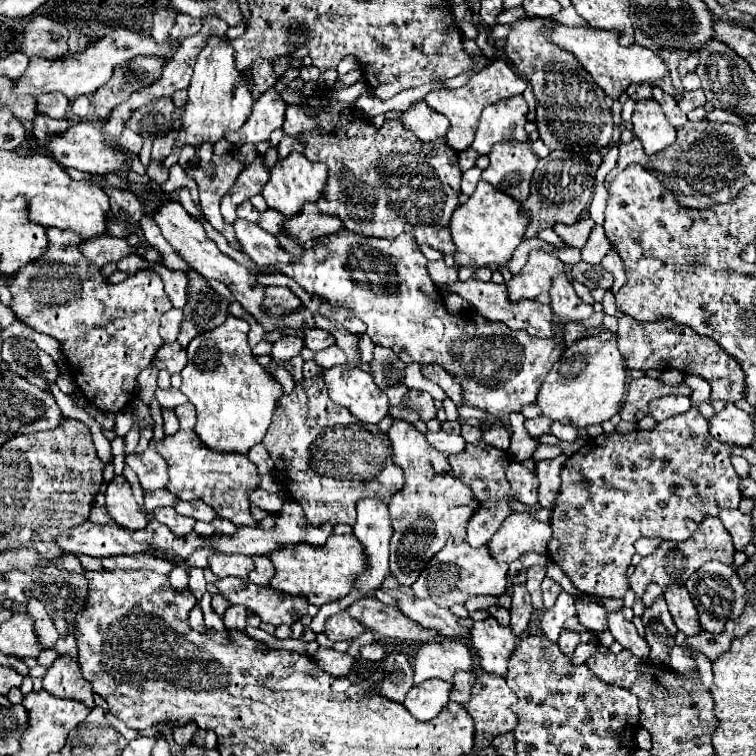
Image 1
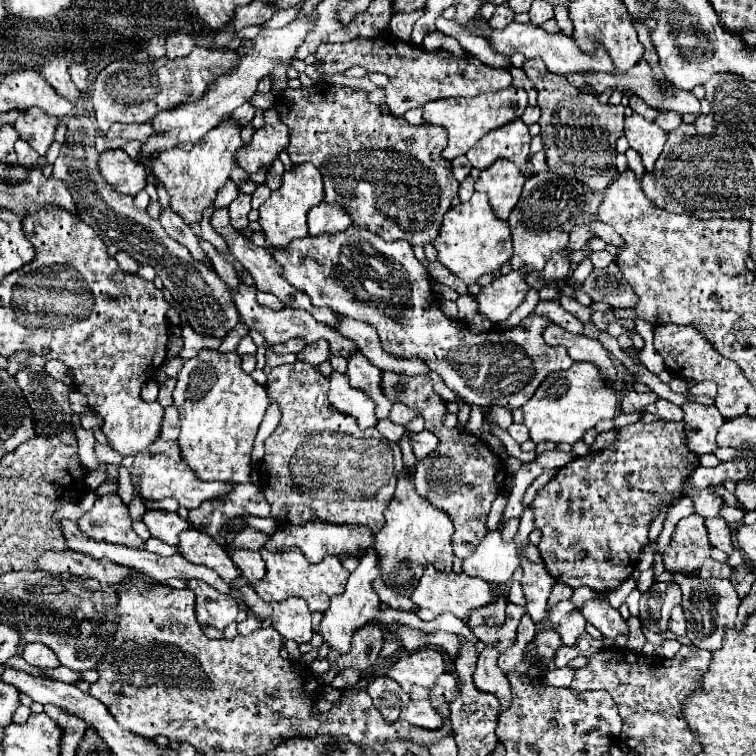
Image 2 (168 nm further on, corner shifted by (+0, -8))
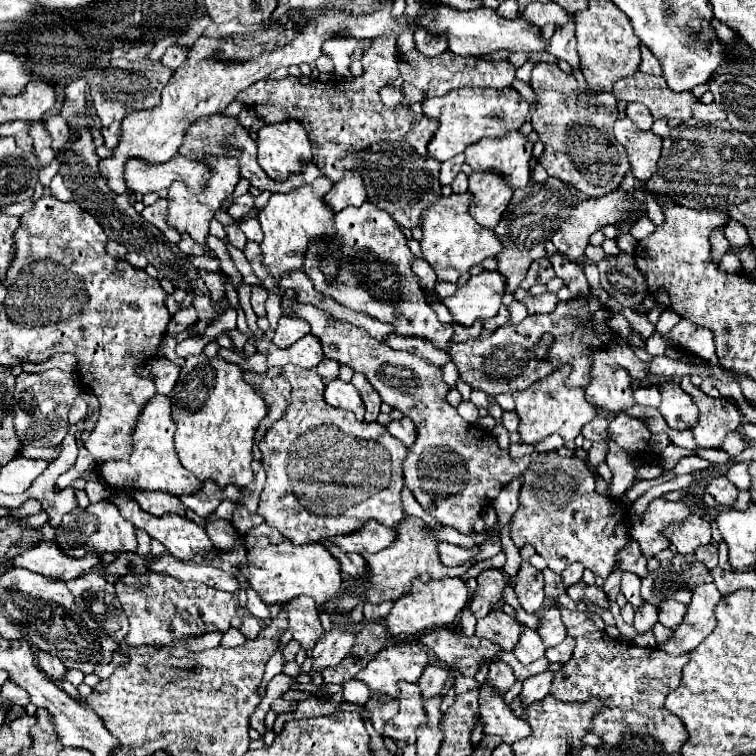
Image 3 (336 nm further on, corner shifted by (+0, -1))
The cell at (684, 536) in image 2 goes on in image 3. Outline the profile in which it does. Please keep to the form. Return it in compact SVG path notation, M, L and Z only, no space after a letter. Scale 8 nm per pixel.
M665 498L653 500L647 510L641 514L641 522L631 528L631 536L639 542L643 556L649 560L661 550L669 548L667 538L661 534L671 522L681 522L691 516L691 508L685 500L669 502Z

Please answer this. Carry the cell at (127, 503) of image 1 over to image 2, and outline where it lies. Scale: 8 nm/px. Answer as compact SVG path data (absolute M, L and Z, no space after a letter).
M117 493L103 495L95 501L95 507L79 519L79 529L95 541L119 543L127 547L143 549L143 539L131 527L129 507Z

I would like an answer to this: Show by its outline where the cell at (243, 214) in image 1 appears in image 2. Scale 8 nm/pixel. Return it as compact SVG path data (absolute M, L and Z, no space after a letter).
M239 193L239 197L229 205L229 215L231 215L231 225L235 229L245 229L249 225L249 215L251 211L251 195Z

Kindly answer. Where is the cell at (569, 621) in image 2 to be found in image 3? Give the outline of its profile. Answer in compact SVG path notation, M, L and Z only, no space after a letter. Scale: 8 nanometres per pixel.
M545 608L541 618L539 618L539 626L537 626L537 634L541 636L545 648L557 646L559 642L565 640L567 632L565 626L561 622L561 614L557 608Z

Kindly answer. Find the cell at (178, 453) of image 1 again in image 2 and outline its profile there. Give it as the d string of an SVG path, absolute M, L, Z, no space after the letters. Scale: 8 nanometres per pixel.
M175 405L165 409L165 417L163 417L163 427L161 427L161 437L147 447L147 451L141 451L135 457L135 463L131 467L131 475L133 475L133 483L139 483L139 473L141 473L141 497L147 501L161 501L165 497L173 497L179 501L181 507L185 509L195 509L199 507L203 501L211 501L211 499L221 499L223 495L231 493L231 483L221 483L221 481L201 481L191 467L187 467L185 459L179 453L179 427L181 427L181 419L179 419L179 411Z

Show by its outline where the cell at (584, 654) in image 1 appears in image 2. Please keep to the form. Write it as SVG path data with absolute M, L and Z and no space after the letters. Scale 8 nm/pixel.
M567 665L567 667L561 667L561 669L549 671L545 679L547 679L547 683L553 685L553 687L569 687L575 671L577 671L575 667L569 667L569 665Z

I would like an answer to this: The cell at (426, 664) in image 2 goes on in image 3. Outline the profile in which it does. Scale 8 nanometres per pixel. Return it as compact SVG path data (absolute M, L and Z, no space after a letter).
M391 644L377 652L375 658L355 678L365 682L371 694L385 694L389 698L397 698L397 682L417 682L427 664L429 658L423 646Z

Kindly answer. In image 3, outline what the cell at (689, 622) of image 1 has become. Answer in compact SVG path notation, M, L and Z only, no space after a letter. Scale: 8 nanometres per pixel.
M663 600L663 604L657 606L659 610L659 622L667 628L677 628L683 620L683 614L687 612L687 606L683 606L677 600Z

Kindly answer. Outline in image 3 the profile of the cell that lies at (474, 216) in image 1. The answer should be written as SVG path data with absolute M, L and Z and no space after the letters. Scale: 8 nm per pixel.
M471 192L441 196L427 212L423 212L421 230L423 238L419 240L423 258L431 264L439 282L457 282L463 274L467 274L475 264L481 264L485 258L493 258L501 252L501 242L493 230L479 226L471 214Z

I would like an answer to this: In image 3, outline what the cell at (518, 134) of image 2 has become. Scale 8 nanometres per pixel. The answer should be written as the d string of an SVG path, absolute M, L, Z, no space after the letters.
M515 130L505 138L489 138L471 144L465 150L465 158L473 172L497 172L503 180L509 180L511 190L517 190L529 184L531 150L531 142Z

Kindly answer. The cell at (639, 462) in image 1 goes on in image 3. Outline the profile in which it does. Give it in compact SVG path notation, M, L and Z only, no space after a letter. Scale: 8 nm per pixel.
M555 452L537 454L521 476L523 480L521 480L521 490L519 490L519 508L511 516L511 528L509 528L509 536L513 544L517 548L531 544L535 552L547 560L547 566L557 574L561 574L565 566L573 562L581 562L595 576L607 578L613 572L617 552L631 538L629 536L631 520L629 520L627 510L623 510L625 506L621 506L613 498L599 496L595 492L595 476L587 470L587 464L575 456L559 456Z

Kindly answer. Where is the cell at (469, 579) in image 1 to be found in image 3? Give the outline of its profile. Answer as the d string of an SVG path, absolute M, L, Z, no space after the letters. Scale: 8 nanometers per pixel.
M441 578L441 580L431 580L431 582L413 580L411 590L399 600L395 600L391 612L383 618L383 624L389 628L393 636L419 634L423 630L443 628L443 626L453 624L459 618L465 602L467 602L467 586L459 578Z

